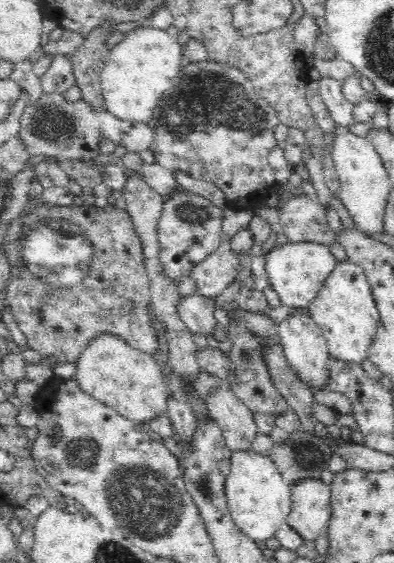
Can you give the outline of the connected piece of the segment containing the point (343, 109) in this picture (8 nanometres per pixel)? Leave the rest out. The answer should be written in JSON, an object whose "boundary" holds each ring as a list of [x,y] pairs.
{"boundary":[[[322,77],[318,81],[322,100],[327,106],[330,116],[338,126],[341,126],[342,131],[348,132],[357,122],[353,113],[355,104],[348,102],[341,91],[343,80]]]}

